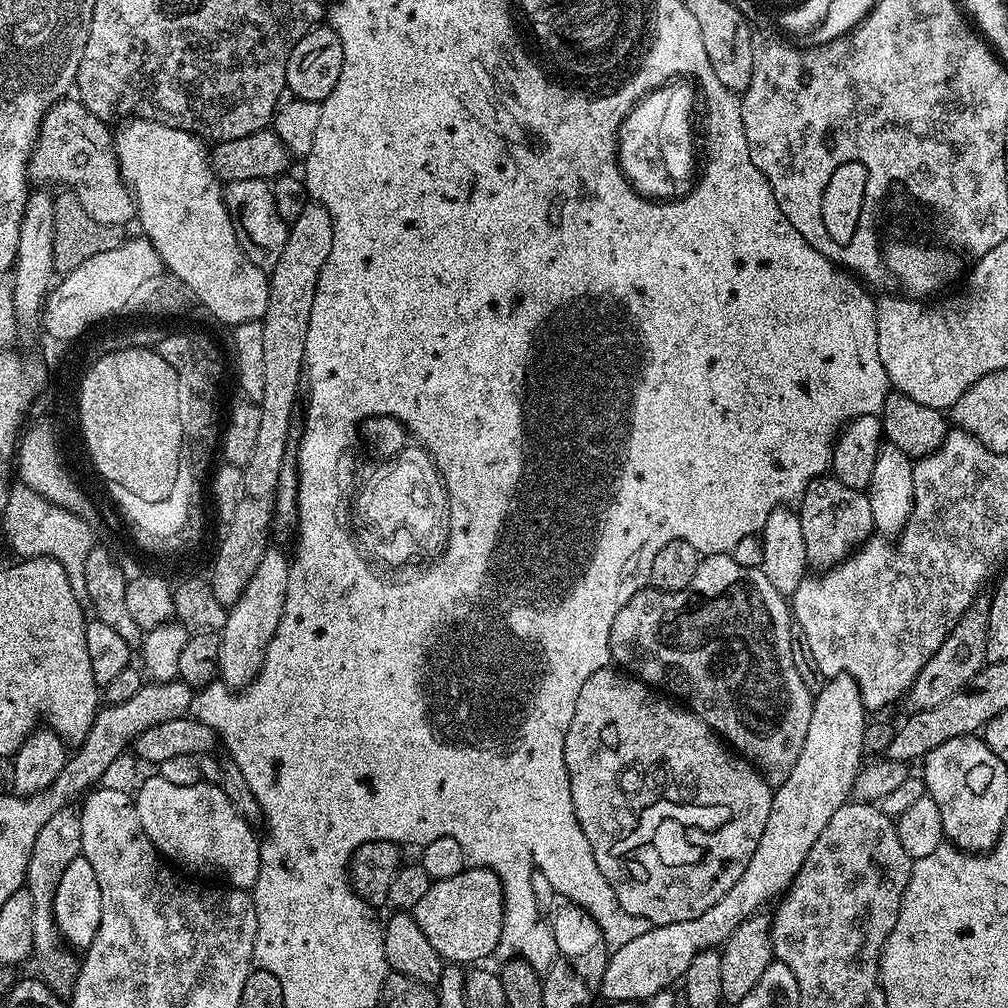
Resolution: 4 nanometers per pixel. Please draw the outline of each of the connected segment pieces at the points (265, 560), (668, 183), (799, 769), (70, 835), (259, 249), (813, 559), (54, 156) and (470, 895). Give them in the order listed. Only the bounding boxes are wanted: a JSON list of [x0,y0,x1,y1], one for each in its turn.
[[218,546,289,690],[616,82,698,202],[600,676,866,1002],[24,806,82,998],[223,178,289,270],[798,474,874,570],[28,98,136,226],[410,867,504,966]]

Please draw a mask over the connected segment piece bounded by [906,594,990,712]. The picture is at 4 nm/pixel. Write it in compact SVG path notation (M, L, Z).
M981 594L960 615L960 621L946 634L942 646L938 646L936 653L924 663L922 670L914 678L912 687L906 693L906 701L908 700L912 712L942 706L946 698L958 694L958 690L965 688L970 678L974 678L974 674L983 670L986 663L986 630L989 622L990 599Z

